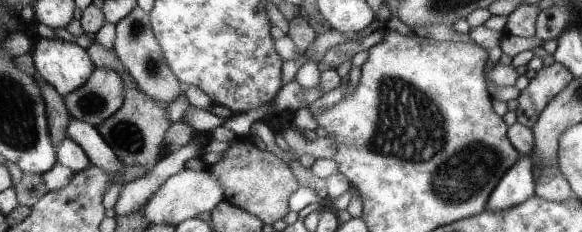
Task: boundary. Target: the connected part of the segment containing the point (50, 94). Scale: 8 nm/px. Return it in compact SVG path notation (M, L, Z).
M40 73L35 75L43 87L43 96L47 100L49 118L51 119L52 139L56 146L67 137L65 129L69 123L69 111L64 98L59 91L52 87L52 84Z

